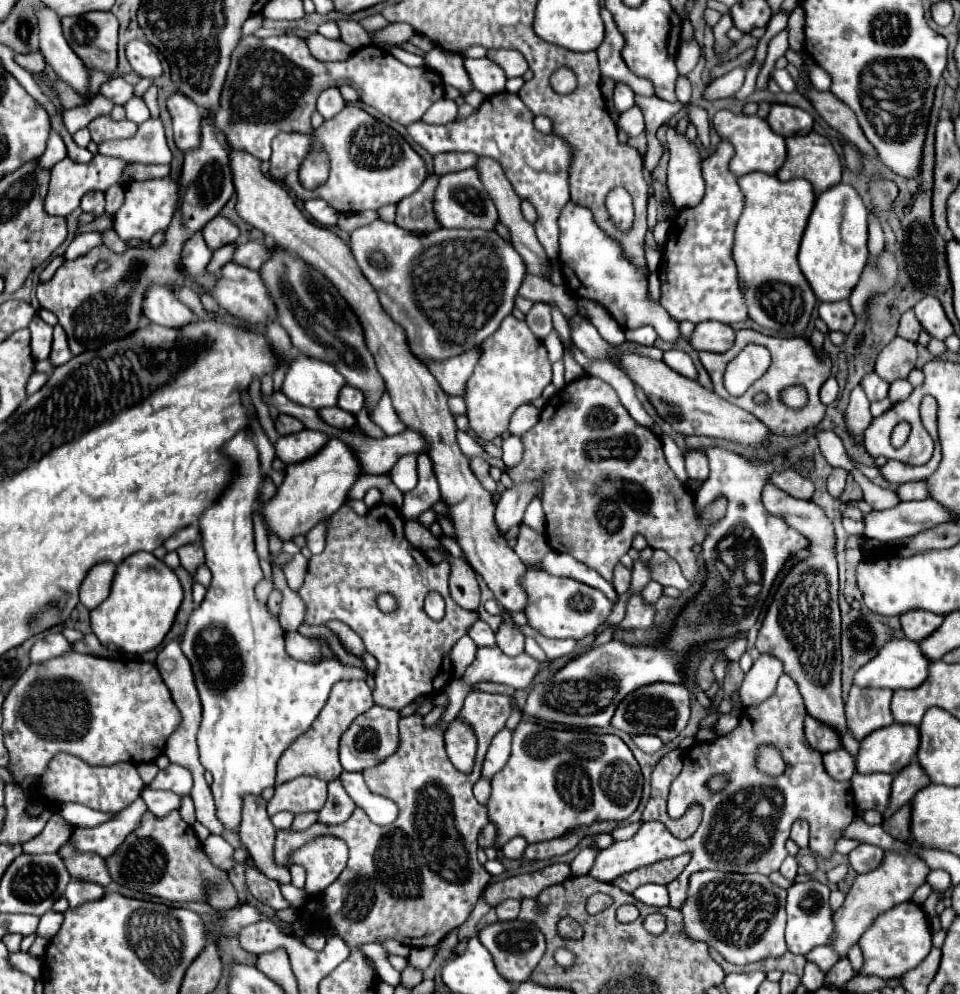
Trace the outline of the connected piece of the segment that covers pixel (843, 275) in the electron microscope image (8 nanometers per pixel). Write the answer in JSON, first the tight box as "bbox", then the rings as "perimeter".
{"bbox":[798,183,868,303],"perimeter":[[[838,183],[816,199],[814,211],[810,215],[800,245],[798,263],[818,301],[832,303],[850,297],[868,259],[866,239],[868,239],[868,209],[862,197],[854,191],[854,187]]]}

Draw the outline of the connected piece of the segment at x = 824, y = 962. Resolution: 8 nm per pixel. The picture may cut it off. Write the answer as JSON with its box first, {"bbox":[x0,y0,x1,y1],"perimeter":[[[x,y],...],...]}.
{"bbox":[806,947,840,973],"perimeter":[[[816,947],[806,955],[806,959],[816,963],[824,973],[828,973],[830,967],[840,959],[840,955],[836,951],[832,951],[830,947]]]}

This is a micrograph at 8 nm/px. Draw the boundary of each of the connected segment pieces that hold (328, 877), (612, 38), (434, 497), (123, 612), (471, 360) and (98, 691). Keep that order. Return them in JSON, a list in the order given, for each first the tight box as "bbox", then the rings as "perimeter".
[{"bbox":[292,837,348,895],"perimeter":[[[318,837],[294,853],[292,863],[306,869],[306,893],[318,895],[338,879],[348,861],[348,847],[336,837]]]},{"bbox":[596,7,654,95],"perimeter":[[[602,7],[600,13],[602,13],[604,25],[606,25],[606,37],[596,51],[602,77],[612,79],[616,83],[626,81],[626,85],[630,85],[634,89],[634,93],[638,93],[638,95],[654,95],[650,81],[638,79],[630,69],[626,69],[626,63],[620,57],[620,51],[624,47],[624,37],[620,35],[620,31],[618,31],[614,19],[612,19],[612,13],[606,7]]]},{"bbox":[402,455,440,519],"perimeter":[[[428,455],[418,457],[418,485],[404,495],[404,505],[402,505],[402,515],[404,519],[418,519],[420,513],[428,511],[440,501],[438,493],[438,483],[432,471],[432,463]]]},{"bbox":[90,551,182,653],"perimeter":[[[146,551],[134,553],[116,567],[108,599],[90,613],[92,631],[110,651],[122,649],[128,653],[144,653],[156,649],[170,631],[182,599],[182,585],[166,563]]]},{"bbox":[428,345,480,395],"perimeter":[[[480,345],[460,353],[458,357],[448,357],[446,361],[428,361],[428,369],[438,379],[440,387],[446,389],[448,395],[466,395],[466,381],[474,371],[474,365],[480,357]]]},{"bbox":[2,651,182,785],"perimeter":[[[70,651],[62,657],[30,665],[26,673],[16,681],[4,701],[2,709],[2,731],[4,745],[10,761],[6,769],[12,781],[20,785],[26,777],[38,777],[44,773],[50,757],[58,753],[70,753],[90,765],[112,765],[112,763],[152,763],[164,753],[168,737],[176,731],[182,721],[178,707],[174,705],[168,687],[164,685],[154,663],[146,661],[116,661],[94,655],[82,655]]]}]

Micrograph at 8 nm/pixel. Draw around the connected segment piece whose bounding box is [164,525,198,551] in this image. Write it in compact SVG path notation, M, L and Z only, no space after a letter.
M190 525L190 527L180 529L176 535L172 535L172 537L164 543L164 547L166 547L168 551L176 551L178 547L190 545L190 543L198 543L198 525Z

